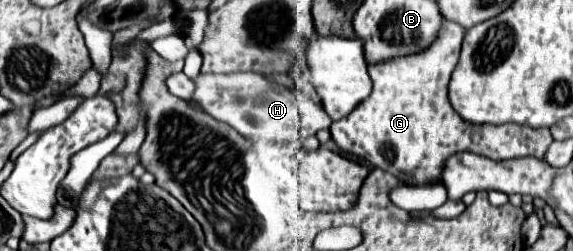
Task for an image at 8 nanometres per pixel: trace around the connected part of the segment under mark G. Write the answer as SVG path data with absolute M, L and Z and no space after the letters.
M445 20L441 24L441 30L437 38L419 54L409 54L401 58L383 60L379 64L371 64L369 76L373 82L373 92L365 102L361 102L351 114L331 124L333 128L333 140L343 152L351 152L359 158L369 160L373 166L383 168L399 178L403 178L405 184L429 184L431 180L441 180L441 170L447 160L447 156L457 152L473 152L491 160L509 160L509 158L523 158L523 156L535 156L543 158L547 146L553 142L551 132L547 128L531 128L521 124L469 124L465 122L449 104L447 100L447 84L451 80L451 72L457 66L461 42L465 36L465 28Z

